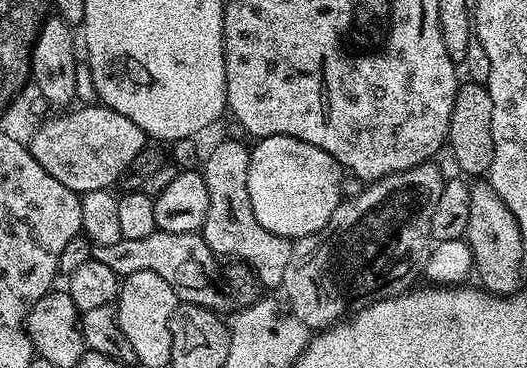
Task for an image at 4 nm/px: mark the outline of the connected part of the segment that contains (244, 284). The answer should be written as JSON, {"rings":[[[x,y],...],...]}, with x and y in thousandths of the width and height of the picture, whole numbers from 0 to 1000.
{"rings":[[[304,628],[277,639],[273,649],[230,649],[226,660],[211,660],[211,671],[192,677],[188,707],[203,715],[211,736],[218,736],[224,755],[235,758],[256,747],[256,736],[294,736],[311,764],[324,769],[338,821],[362,829],[383,829],[406,840],[410,851],[436,856],[452,840],[465,840],[484,826],[491,810],[491,766],[480,747],[478,728],[465,715],[435,715],[425,720],[421,701],[393,671],[387,644],[380,630],[370,633],[307,633]]]}

